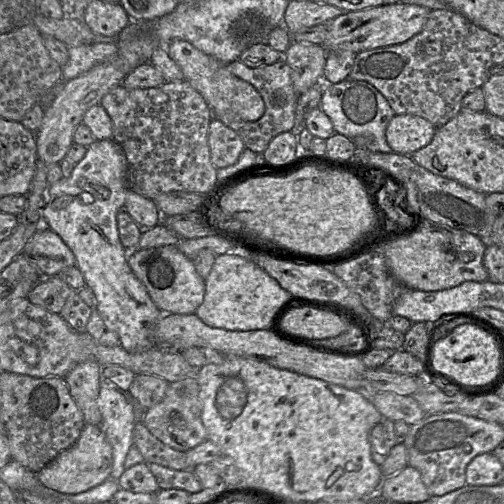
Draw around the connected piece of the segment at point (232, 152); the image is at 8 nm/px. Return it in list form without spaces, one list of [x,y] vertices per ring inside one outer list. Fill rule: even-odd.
[[[216,118],[209,124],[208,145],[211,162],[217,169],[235,164],[245,150],[241,137]]]

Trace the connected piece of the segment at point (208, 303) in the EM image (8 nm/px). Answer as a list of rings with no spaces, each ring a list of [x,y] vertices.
[[[225,253],[215,259],[205,280],[204,300],[195,314],[214,328],[232,331],[267,329],[275,312],[294,296],[250,259]]]

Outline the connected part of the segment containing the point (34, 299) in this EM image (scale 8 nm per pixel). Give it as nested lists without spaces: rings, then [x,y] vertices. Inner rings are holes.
[[[42,276],[40,282],[28,295],[28,299],[33,305],[60,315],[73,292],[75,291],[58,276]]]

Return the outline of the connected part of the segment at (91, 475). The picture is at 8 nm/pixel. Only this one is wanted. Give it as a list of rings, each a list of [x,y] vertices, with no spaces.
[[[85,424],[79,439],[37,473],[39,481],[49,489],[64,494],[85,492],[111,477],[112,446],[98,425]]]

